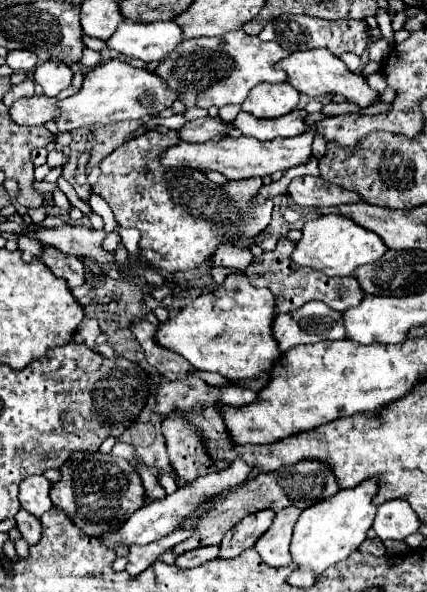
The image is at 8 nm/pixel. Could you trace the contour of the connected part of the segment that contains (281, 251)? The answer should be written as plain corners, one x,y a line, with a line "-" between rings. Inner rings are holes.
283,236
283,238
279,238
277,248
273,252
263,252
263,256
257,256
245,270
245,274
247,274
247,278
249,278
249,282
253,286
269,288
275,294
277,312
279,312
281,302
285,306
285,312
293,312
299,306
303,306
305,302
309,302
309,300
321,300
329,308
345,312
345,310
357,306
363,300
365,292
361,290
359,282
353,276
349,276
349,278
329,278
329,276
317,274
315,270
309,270
305,266
297,266
291,260
291,252
295,250
295,246
297,246
297,242
293,242
287,236

